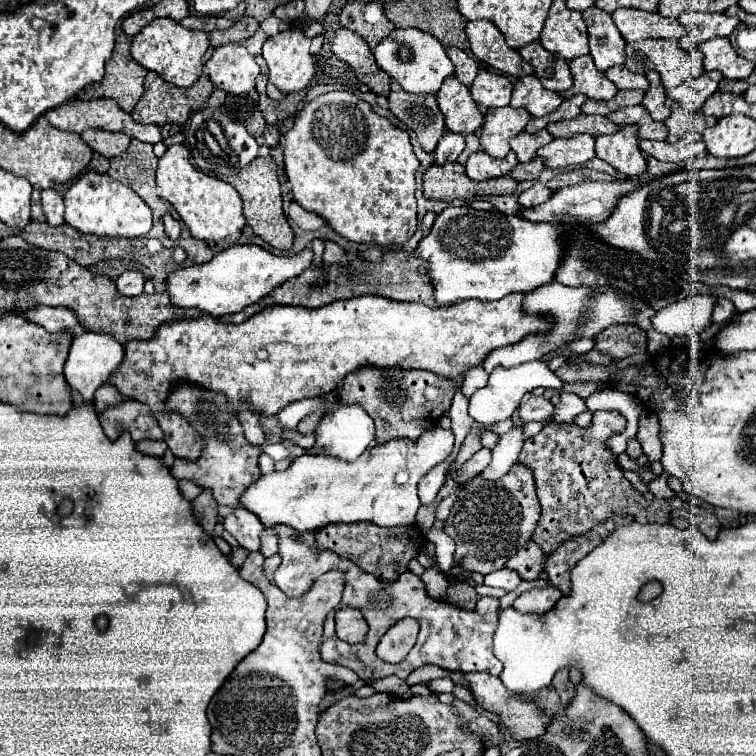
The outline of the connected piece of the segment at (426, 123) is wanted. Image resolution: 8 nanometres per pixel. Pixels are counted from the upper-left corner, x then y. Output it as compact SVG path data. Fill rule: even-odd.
M391 81L389 109L399 121L415 131L417 141L425 151L435 151L441 135L445 133L443 115L439 113L435 95L407 93L397 81Z

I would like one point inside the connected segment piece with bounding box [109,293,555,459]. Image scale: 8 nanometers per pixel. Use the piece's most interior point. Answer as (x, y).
(282, 354)

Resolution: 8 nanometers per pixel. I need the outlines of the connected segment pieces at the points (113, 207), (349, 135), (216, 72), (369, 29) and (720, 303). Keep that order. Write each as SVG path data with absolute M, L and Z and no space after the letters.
M87 171L65 193L65 223L81 233L107 237L139 237L151 231L151 209L129 187L109 175Z
M335 91L315 97L295 117L293 129L285 133L285 171L291 183L293 199L305 209L321 215L341 237L355 243L403 245L417 229L415 173L419 159L415 157L409 133L389 123L389 119L373 113L371 105L353 93Z
M241 43L217 47L205 67L213 85L231 95L243 95L249 89L255 89L259 65Z
M370 1L369 3L363 3L363 23L359 25L351 25L349 29L359 33L371 49L375 49L379 45L381 39L385 39L393 29L395 25L386 18L381 3L377 1Z
M719 297L713 309L713 323L725 323L733 315L733 303L729 299Z

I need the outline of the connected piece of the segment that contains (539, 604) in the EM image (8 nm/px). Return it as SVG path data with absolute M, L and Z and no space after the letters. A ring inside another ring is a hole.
M555 586L533 587L525 593L521 593L517 597L517 605L523 611L547 611L551 609L559 599L561 599L561 591Z

